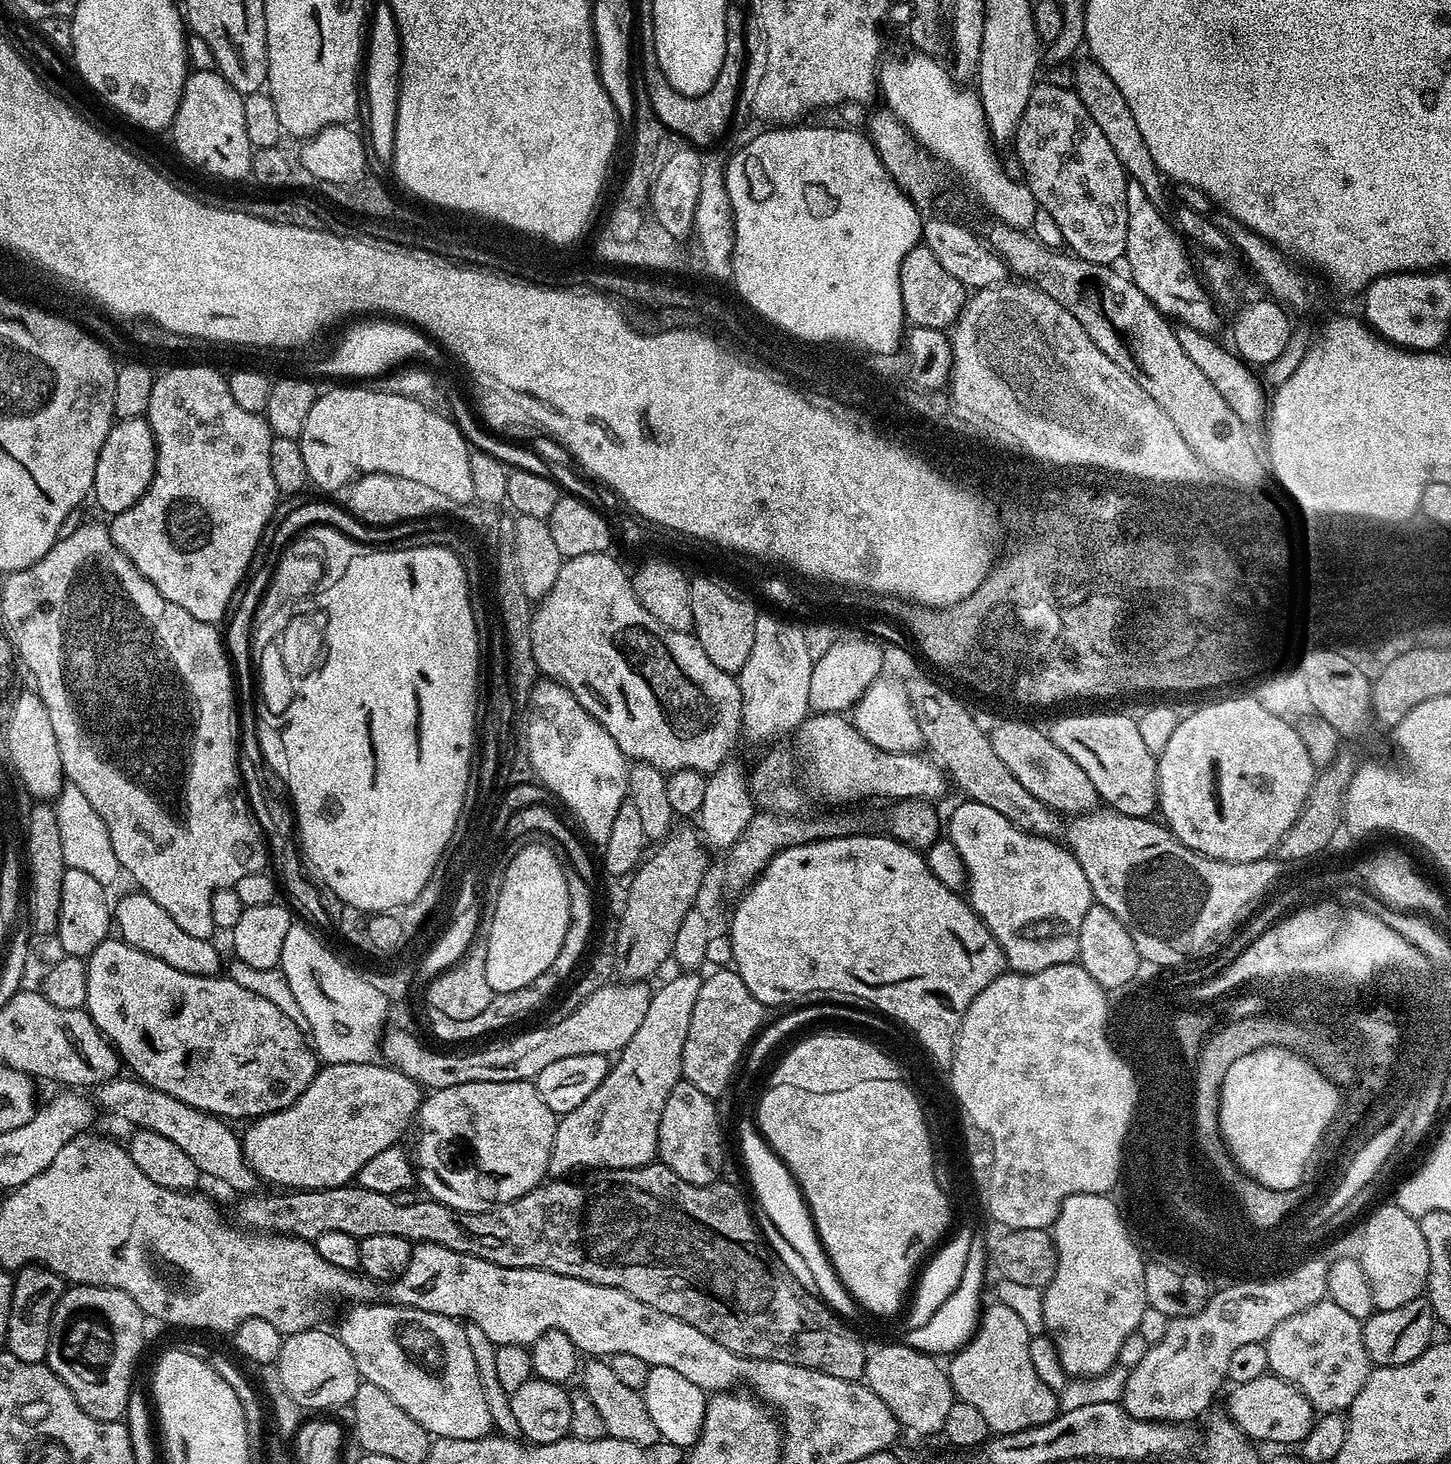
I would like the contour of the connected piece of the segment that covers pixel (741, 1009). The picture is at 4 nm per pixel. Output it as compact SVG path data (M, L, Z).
M724 966L701 979L698 1002L690 1014L690 1031L686 1033L686 1046L682 1046L683 1079L688 1080L702 1094L718 1097L733 1086L732 1075L741 1067L753 1040L765 1023L765 1005L750 994L746 982L731 967Z

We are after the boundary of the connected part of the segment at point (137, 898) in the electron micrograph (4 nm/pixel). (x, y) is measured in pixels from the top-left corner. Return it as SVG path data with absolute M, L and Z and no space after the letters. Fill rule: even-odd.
M132 890L129 896L124 896L114 904L114 928L119 939L125 940L130 946L142 950L148 956L164 960L174 970L182 970L182 974L196 974L198 976L214 976L221 971L220 952L215 948L212 940L193 938L186 934L154 898L145 892ZM120 931L120 932L119 932Z

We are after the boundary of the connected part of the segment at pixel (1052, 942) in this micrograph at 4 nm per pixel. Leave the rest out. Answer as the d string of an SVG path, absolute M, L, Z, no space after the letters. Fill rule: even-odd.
M967 798L961 799L961 801L961 804L949 816L946 816L946 838L952 843L954 850L958 850L958 854L962 856L962 862L966 868L968 875L966 899L972 909L980 915L981 922L988 927L990 934L994 934L998 946L1004 951L1005 965L1014 972L1037 972L1038 970L1050 970L1050 966L1073 963L1080 954L1078 930L1082 930L1082 918L1086 918L1086 910L1092 908L1094 901L1090 882L1086 882L1086 874L1082 871L1082 866L1078 866L1078 858L1074 858L1072 849L1047 836L1036 836L1033 832L1024 832L1018 826L1014 826L1014 822L1010 822L1010 818L1002 818L1002 814L998 814L998 810L993 810L990 806L982 806L982 802L974 802Z

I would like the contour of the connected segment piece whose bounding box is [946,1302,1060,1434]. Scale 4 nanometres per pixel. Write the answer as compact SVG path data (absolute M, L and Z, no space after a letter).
M999 1302L985 1307L979 1314L979 1327L967 1344L947 1361L948 1381L952 1384L955 1399L962 1403L970 1403L986 1418L989 1429L993 1433L1017 1432L1030 1430L1034 1426L1042 1426L1050 1422L1060 1412L1057 1393L1042 1377L1036 1373L1036 1364L1032 1361L1032 1352L1028 1349L1030 1337L1026 1325L1018 1314L1009 1306Z

